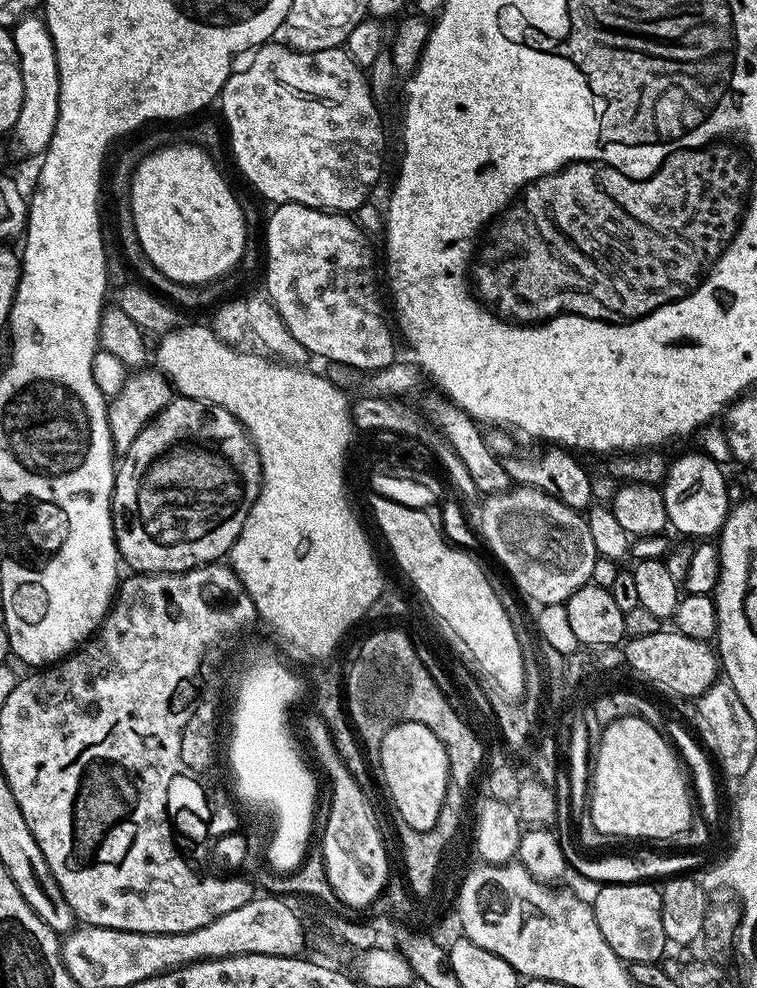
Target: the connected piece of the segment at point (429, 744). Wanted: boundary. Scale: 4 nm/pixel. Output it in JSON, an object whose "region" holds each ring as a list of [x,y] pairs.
{"region":[[[395,724],[382,738],[378,757],[380,772],[384,775],[384,784],[388,787],[388,796],[401,816],[402,824],[415,833],[428,832],[438,822],[442,810],[442,798],[446,798],[448,785],[448,759],[442,742],[427,724]]]}

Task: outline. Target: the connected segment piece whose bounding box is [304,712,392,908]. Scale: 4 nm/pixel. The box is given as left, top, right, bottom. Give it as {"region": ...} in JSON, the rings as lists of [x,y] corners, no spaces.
{"region":[[[311,712],[305,718],[304,730],[323,770],[332,779],[330,808],[320,841],[331,893],[336,894],[352,908],[364,908],[368,905],[371,907],[385,891],[392,869],[388,864],[384,842],[372,816],[372,808],[367,798],[369,795],[354,780],[345,762],[336,752],[329,728],[318,713]]]}

